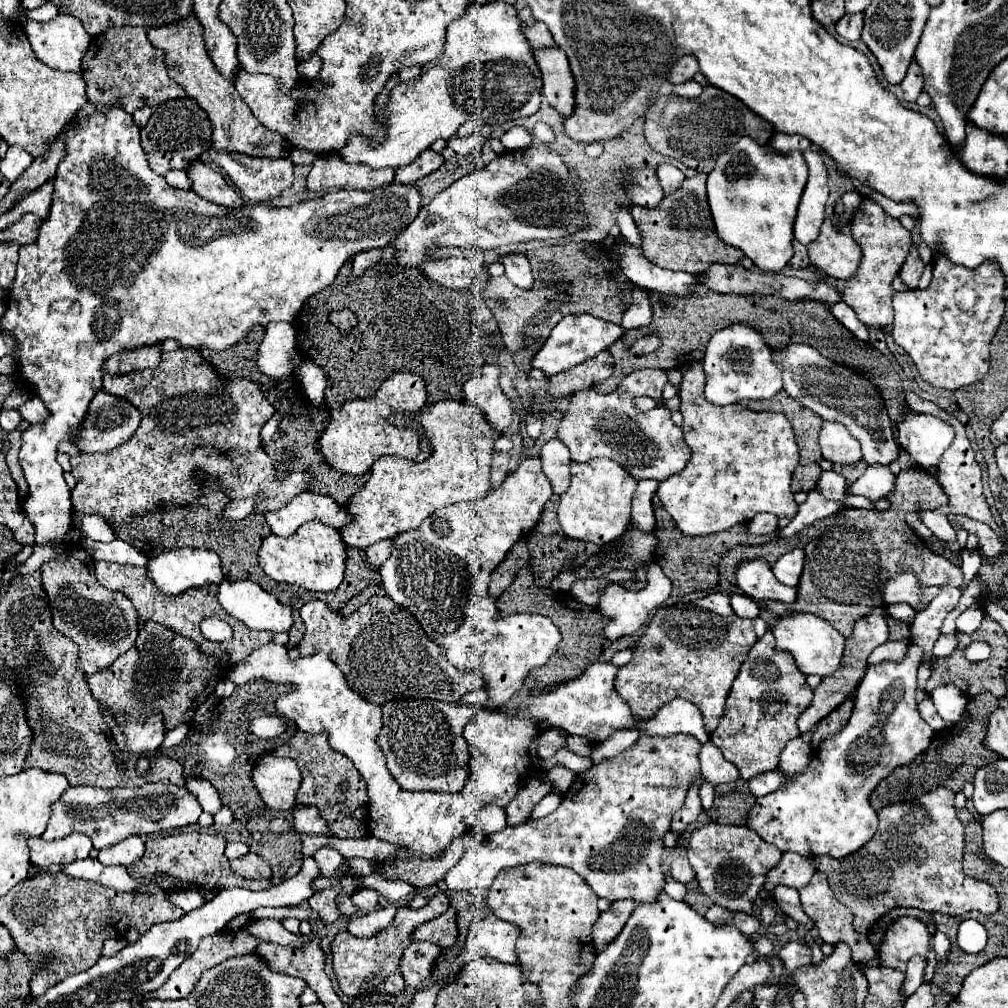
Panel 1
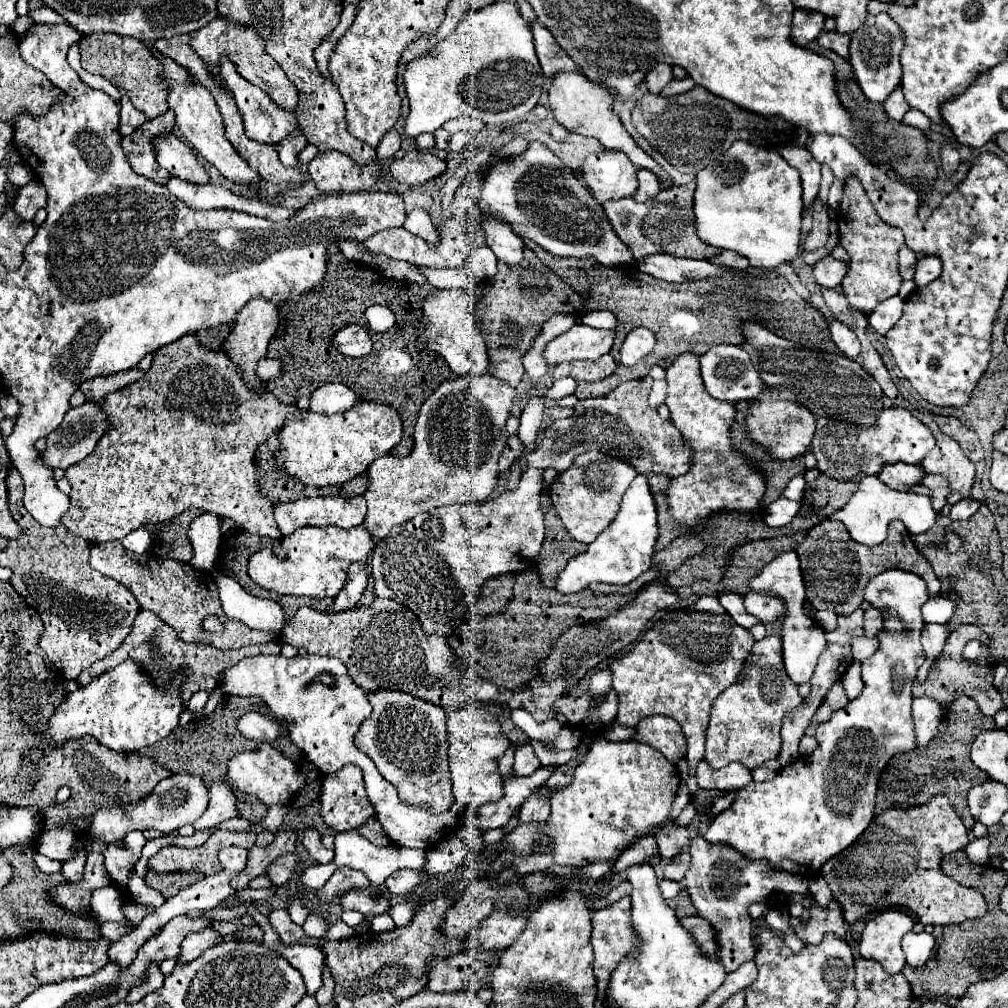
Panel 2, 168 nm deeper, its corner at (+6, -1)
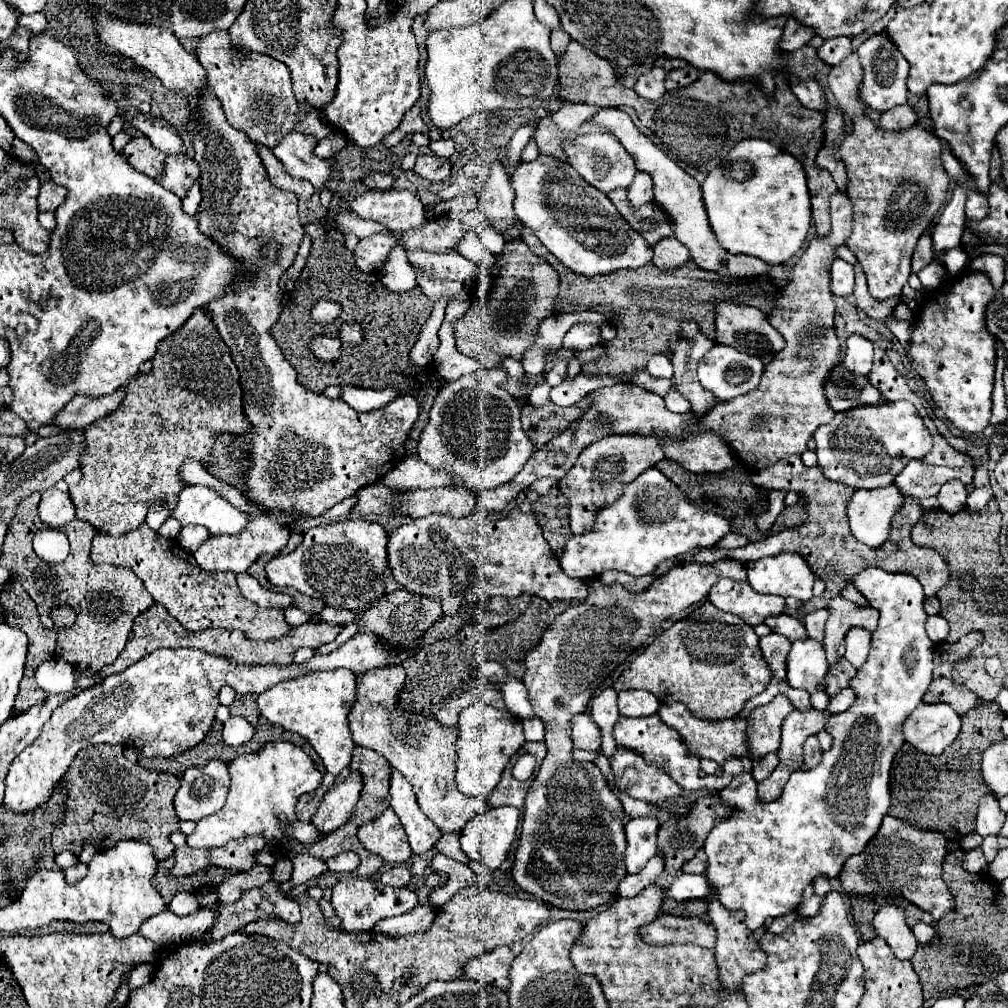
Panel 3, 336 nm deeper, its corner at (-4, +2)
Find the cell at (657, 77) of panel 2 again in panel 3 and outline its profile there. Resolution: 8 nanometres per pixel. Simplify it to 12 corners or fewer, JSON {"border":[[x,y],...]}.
{"border":[[665,68],[643,74],[635,92],[647,100],[659,100],[665,92]]}

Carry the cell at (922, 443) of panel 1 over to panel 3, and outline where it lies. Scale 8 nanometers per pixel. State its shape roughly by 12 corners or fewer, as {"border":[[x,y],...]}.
{"border":[[911,402],[839,412],[817,428],[829,480],[889,486],[933,448]]}

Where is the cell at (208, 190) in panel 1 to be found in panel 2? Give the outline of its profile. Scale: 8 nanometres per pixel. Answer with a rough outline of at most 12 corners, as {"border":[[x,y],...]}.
{"border":[[175,133],[151,143],[157,163],[173,177],[197,185],[209,175]]}

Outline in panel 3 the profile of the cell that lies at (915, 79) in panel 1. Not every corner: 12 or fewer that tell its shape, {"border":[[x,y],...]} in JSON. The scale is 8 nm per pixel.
{"border":[[909,104],[881,114],[881,128],[899,130],[917,122]]}

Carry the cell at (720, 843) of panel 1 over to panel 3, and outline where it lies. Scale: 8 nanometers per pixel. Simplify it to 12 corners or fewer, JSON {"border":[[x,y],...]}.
{"border":[[709,896],[717,930],[719,980],[729,994],[765,966],[767,956],[745,924],[745,912],[727,910]]}

